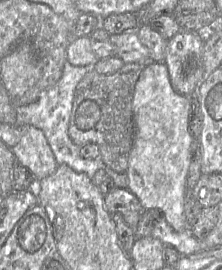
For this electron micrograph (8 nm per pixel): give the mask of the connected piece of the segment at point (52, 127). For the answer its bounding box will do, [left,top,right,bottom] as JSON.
[16,62,128,188]

